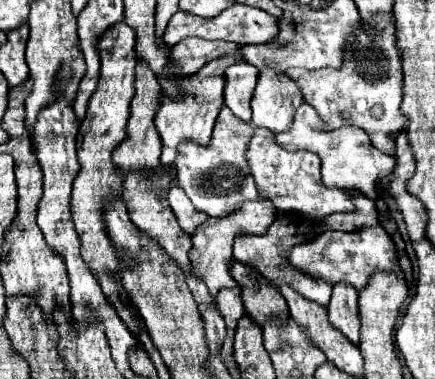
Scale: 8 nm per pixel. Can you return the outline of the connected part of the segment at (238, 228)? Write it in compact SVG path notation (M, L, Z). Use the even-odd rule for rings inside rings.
M263 197L263 199L255 199L255 201L243 201L241 207L221 219L209 217L205 223L201 223L195 233L191 235L193 241L193 249L189 251L191 263L193 263L193 271L195 275L199 275L205 283L209 293L215 297L221 289L225 287L235 287L235 279L231 277L231 245L235 241L235 237L239 237L241 233L249 233L249 235L263 235L271 223L277 217L277 209L271 203L271 199Z

